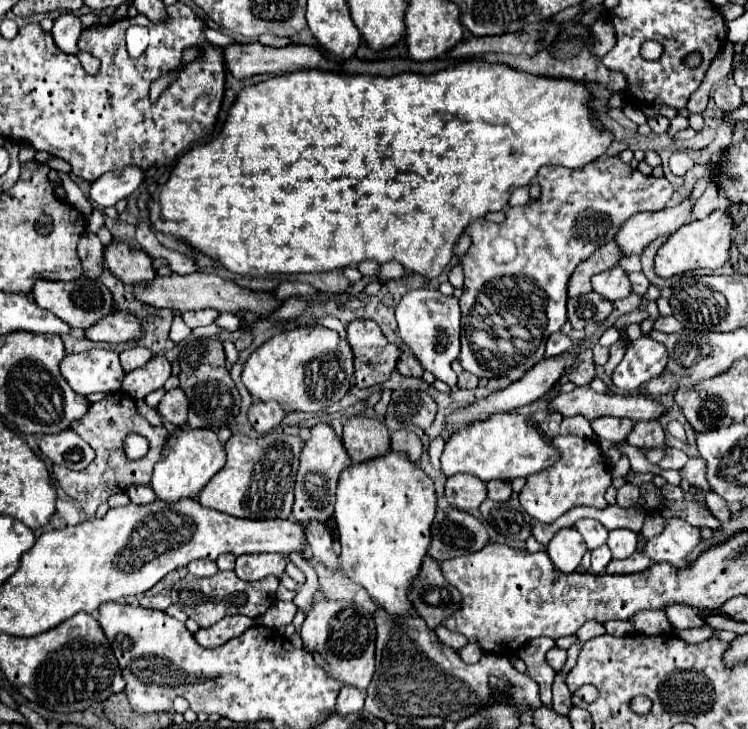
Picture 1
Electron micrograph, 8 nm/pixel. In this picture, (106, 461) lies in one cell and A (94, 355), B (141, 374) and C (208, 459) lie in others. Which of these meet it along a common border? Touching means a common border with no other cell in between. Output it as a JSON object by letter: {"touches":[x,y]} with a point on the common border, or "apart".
{"A":{"touches":[113,392]},"B":{"touches":[129,395]},"C":{"touches":[158,460]}}

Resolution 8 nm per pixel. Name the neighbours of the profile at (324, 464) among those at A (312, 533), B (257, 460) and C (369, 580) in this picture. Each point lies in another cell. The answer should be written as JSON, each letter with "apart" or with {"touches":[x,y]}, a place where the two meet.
{"A":{"touches":[316,519]},"B":{"touches":[295,477]},"C":{"touches":[335,490]}}

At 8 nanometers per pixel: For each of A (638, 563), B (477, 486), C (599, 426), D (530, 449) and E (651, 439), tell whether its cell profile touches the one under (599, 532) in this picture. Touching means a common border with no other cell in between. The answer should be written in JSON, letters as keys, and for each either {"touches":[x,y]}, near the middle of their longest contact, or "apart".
{"A":"apart","B":"apart","C":"apart","D":"apart","E":"apart"}

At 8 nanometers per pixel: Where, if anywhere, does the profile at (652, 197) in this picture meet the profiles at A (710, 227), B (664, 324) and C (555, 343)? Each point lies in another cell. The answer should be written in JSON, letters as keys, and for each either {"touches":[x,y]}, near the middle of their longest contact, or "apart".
{"A":"apart","B":"apart","C":{"touches":[552,334]}}

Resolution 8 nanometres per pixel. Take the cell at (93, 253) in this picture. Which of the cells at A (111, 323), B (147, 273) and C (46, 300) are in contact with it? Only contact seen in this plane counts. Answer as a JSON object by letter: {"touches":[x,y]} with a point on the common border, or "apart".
{"A":"apart","B":{"touches":[103,259]},"C":{"touches":[89,277]}}

